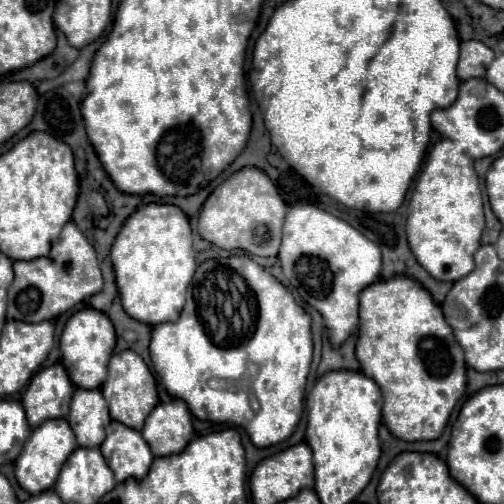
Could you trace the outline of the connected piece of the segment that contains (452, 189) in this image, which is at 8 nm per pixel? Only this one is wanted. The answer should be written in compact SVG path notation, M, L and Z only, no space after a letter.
M441 139L427 155L409 201L407 241L419 265L437 281L455 283L473 271L473 255L485 229L483 199L473 159L457 151L451 139Z

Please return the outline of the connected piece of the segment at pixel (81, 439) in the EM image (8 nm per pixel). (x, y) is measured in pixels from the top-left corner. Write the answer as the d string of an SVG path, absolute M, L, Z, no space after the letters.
M77 389L67 417L81 447L95 449L105 439L105 427L111 423L107 403L99 389Z

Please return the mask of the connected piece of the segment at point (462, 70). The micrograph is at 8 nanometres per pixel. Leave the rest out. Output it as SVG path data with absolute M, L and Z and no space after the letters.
M463 41L461 43L461 57L457 65L457 77L461 81L483 77L491 61L495 59L495 53L477 41Z

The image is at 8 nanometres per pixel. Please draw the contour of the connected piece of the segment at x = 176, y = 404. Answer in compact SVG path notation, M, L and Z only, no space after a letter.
M173 399L169 403L159 403L145 421L141 435L155 457L181 453L193 437L191 413L185 401Z

